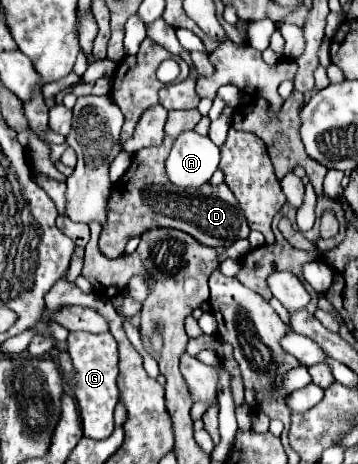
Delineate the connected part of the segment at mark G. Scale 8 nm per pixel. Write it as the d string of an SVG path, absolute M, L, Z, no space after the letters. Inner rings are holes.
M72 331L68 335L68 355L74 367L74 397L80 407L82 429L84 437L90 439L106 439L114 431L114 407L118 403L118 343L112 339L112 333L86 333L86 331Z

